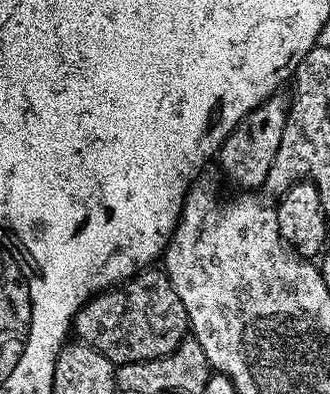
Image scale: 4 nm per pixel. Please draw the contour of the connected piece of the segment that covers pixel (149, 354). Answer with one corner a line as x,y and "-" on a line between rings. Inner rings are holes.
143,267
135,276
96,293
75,312
73,333
116,366
152,361
169,355
188,336
187,312
173,291
167,274
159,267

